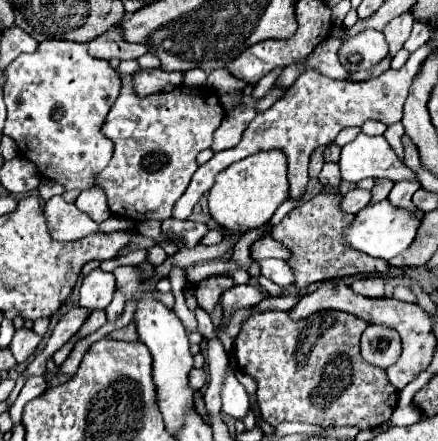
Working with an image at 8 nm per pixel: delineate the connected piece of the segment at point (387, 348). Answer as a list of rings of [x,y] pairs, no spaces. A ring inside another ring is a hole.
[[[370,324],[362,334],[362,358],[372,366],[392,366],[400,358],[400,350],[400,336],[388,326]]]

